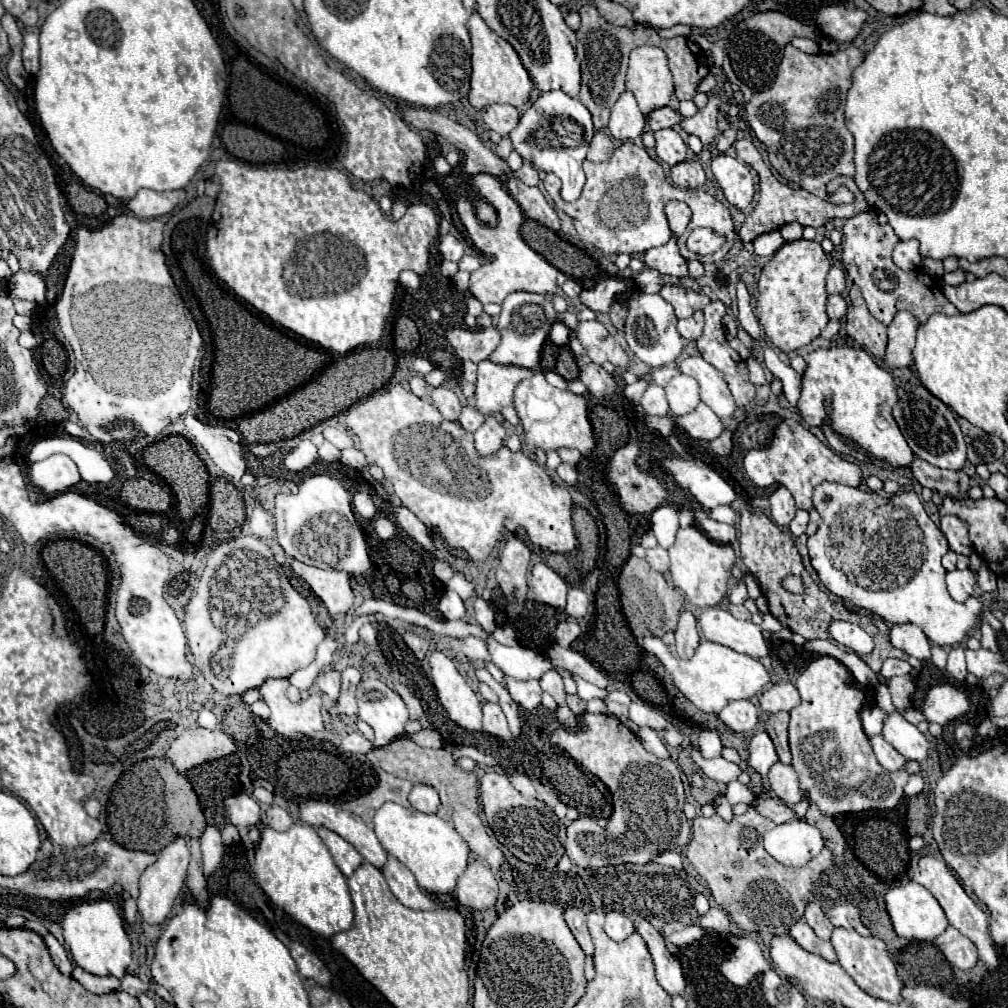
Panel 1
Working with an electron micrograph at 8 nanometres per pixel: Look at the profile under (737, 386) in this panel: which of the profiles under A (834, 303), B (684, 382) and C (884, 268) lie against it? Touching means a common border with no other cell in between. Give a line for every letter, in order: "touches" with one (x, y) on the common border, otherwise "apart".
A: apart
B: apart
C: apart

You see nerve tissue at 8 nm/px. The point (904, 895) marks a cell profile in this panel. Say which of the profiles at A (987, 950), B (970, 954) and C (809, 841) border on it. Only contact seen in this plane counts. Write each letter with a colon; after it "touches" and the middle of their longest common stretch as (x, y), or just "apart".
A: touches (933, 897)
B: touches (940, 933)
C: apart

